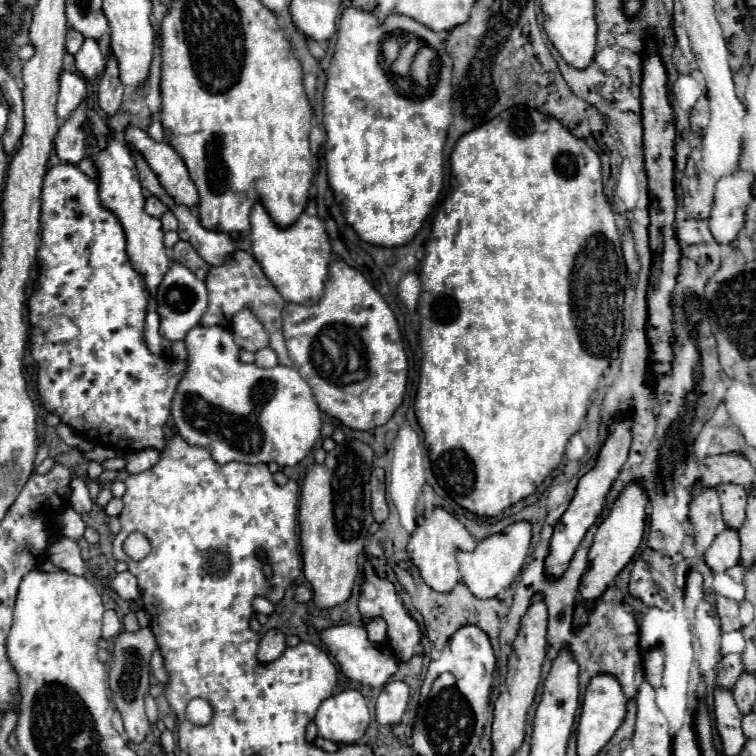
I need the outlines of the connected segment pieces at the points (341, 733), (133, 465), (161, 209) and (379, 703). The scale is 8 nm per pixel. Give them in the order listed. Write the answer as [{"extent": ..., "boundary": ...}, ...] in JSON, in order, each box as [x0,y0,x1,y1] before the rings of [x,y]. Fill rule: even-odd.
[{"extent":[314,690,370,744],"boundary":[[[342,690],[320,704],[314,722],[322,738],[338,744],[354,744],[366,734],[370,710],[358,690]]]},{"extent":[126,450,160,474],"boundary":[[[138,450],[138,452],[130,452],[126,456],[128,464],[126,464],[126,470],[130,474],[138,474],[138,472],[144,472],[148,468],[152,468],[160,458],[160,452],[158,450]]]},{"extent":[146,196,168,218],"boundary":[[[150,196],[148,200],[146,200],[146,212],[150,214],[150,216],[154,216],[154,218],[160,218],[164,212],[166,212],[168,208],[158,200],[158,198],[154,198],[154,196]]]},{"extent":[376,684,408,726],"boundary":[[[386,684],[376,700],[376,720],[382,726],[394,726],[400,722],[408,706],[406,684]]]}]

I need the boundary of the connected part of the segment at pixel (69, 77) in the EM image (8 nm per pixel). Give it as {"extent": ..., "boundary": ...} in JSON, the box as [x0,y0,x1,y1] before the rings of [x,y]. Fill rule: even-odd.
{"extent":[56,72,86,120],"boundary":[[[62,72],[60,74],[60,94],[58,94],[58,104],[56,104],[58,116],[66,120],[84,100],[84,96],[86,96],[86,80],[80,74]]]}

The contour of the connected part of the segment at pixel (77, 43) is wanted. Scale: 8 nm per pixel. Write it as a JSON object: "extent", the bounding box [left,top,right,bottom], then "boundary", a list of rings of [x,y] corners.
{"extent":[66,28,84,56],"boundary":[[[70,28],[70,30],[68,30],[68,36],[66,36],[66,52],[74,56],[74,54],[80,50],[82,42],[84,42],[84,36],[82,36],[80,32],[76,32],[76,30]]]}

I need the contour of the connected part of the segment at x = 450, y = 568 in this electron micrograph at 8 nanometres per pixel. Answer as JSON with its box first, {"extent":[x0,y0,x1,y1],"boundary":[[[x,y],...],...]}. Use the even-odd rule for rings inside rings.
{"extent":[408,508,476,592],"boundary":[[[434,508],[424,522],[416,528],[416,532],[410,536],[408,542],[408,556],[418,566],[422,580],[436,592],[452,592],[452,588],[460,582],[460,572],[456,564],[456,552],[472,552],[476,548],[476,540],[470,536],[470,532],[444,508]]]}

